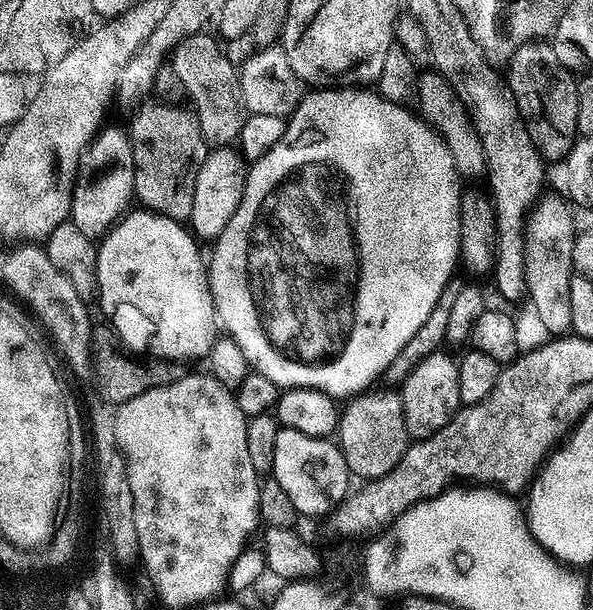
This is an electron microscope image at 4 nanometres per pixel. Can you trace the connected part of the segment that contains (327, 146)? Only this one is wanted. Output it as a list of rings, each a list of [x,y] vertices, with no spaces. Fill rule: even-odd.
[[[318,87],[310,92],[303,96],[302,102],[290,114],[280,143],[276,143],[276,147],[272,147],[272,151],[268,151],[268,155],[264,155],[260,160],[249,166],[244,195],[240,199],[240,207],[236,207],[232,219],[228,219],[224,231],[220,231],[220,235],[213,238],[214,250],[208,253],[208,276],[212,299],[214,300],[214,310],[218,313],[218,324],[224,330],[225,336],[231,337],[236,343],[236,347],[240,347],[240,351],[244,351],[244,359],[248,359],[253,372],[272,379],[272,383],[276,383],[283,390],[315,389],[316,391],[324,391],[328,396],[335,399],[343,399],[342,397],[350,399],[355,395],[367,392],[373,386],[370,384],[377,377],[379,380],[385,374],[388,363],[392,363],[392,359],[396,359],[396,355],[402,350],[404,343],[408,343],[408,339],[412,339],[412,335],[416,335],[416,331],[420,331],[424,319],[428,319],[432,307],[436,307],[436,299],[440,299],[440,291],[444,291],[444,287],[455,276],[454,268],[457,270],[460,265],[458,255],[458,248],[460,247],[460,199],[464,189],[463,186],[458,186],[460,174],[456,163],[452,163],[452,151],[448,151],[448,147],[442,141],[439,133],[431,125],[427,125],[417,112],[409,113],[411,110],[407,106],[386,101],[377,91],[371,91],[366,87]]]

